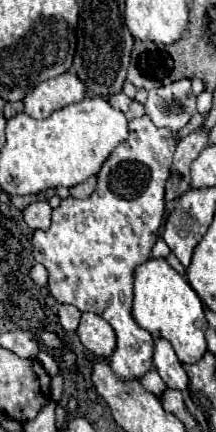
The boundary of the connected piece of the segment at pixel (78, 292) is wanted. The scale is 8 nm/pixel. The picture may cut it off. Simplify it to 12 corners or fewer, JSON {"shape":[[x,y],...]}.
{"shape":[[129,121],[87,199],[35,231],[59,303],[117,333],[113,371],[153,369],[131,315],[175,153],[169,129]]}

